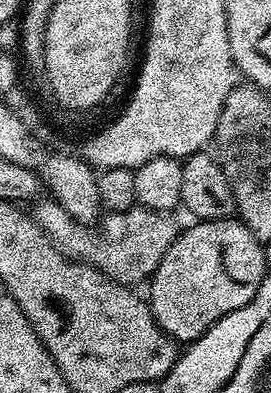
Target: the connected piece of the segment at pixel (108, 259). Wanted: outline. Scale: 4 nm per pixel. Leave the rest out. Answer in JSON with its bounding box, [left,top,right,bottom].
[34,200,178,284]

